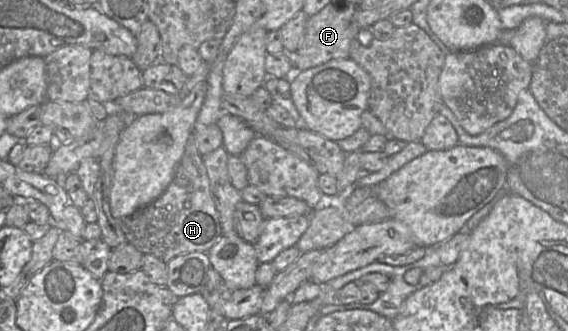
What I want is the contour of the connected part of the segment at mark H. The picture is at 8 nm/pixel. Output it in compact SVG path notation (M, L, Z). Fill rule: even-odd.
M191 134L174 178L163 194L131 215L122 217L120 226L125 234L127 243L136 247L143 255L152 254L166 263L179 255L192 252L207 253L219 241L223 236L219 214L211 193L210 180L203 156L197 150L194 134Z

